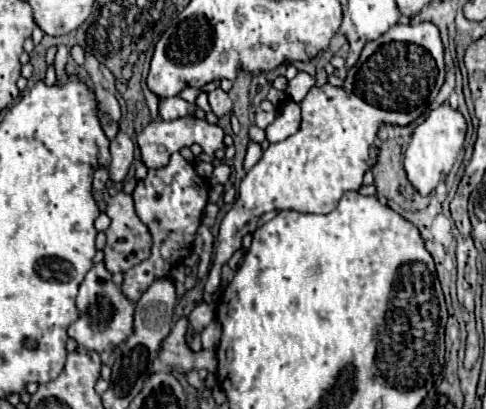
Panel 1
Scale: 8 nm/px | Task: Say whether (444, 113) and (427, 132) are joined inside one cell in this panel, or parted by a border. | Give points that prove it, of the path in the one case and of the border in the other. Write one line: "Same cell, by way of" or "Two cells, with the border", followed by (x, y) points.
Same cell, by way of (438, 121)

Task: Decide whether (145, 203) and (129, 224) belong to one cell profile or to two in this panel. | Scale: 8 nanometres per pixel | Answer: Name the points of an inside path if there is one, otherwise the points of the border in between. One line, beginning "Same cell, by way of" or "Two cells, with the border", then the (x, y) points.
Two cells, with the border (142, 262), (150, 257), (153, 239), (148, 227), (138, 217), (134, 201)

